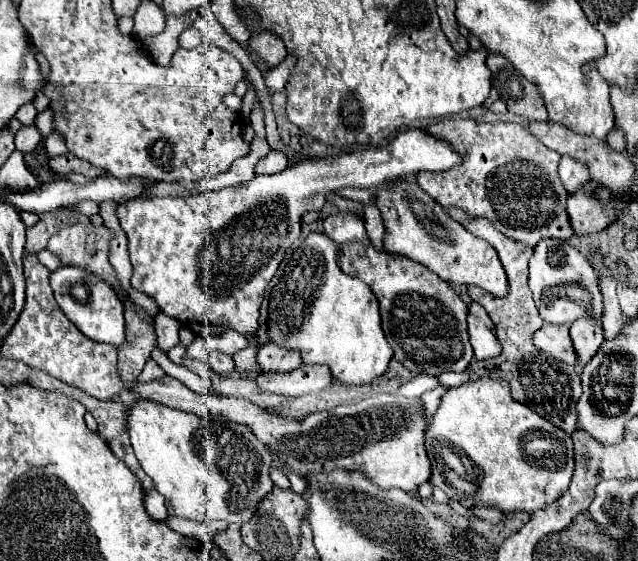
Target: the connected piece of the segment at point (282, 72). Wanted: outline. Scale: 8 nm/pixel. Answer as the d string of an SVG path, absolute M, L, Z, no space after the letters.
M287 55L277 67L266 73L264 81L272 93L280 92L284 89L289 77L293 73L295 63L295 57Z

